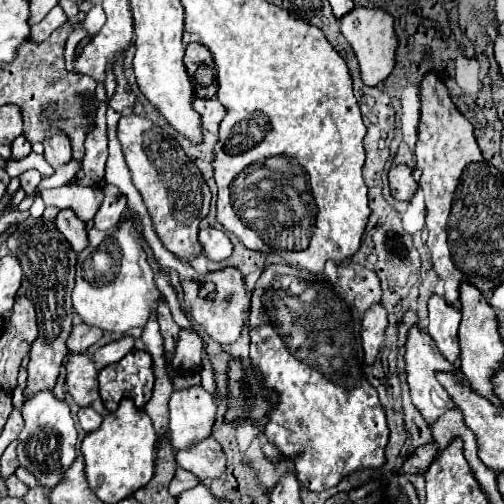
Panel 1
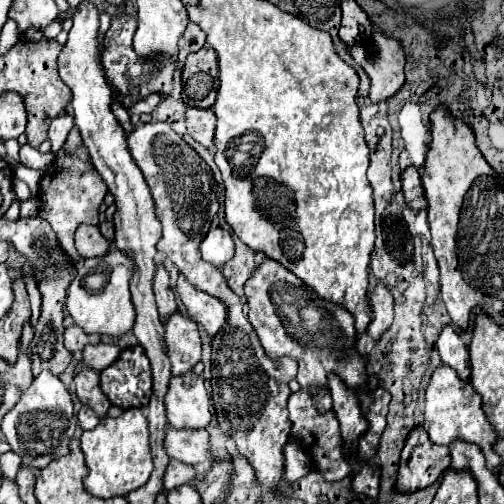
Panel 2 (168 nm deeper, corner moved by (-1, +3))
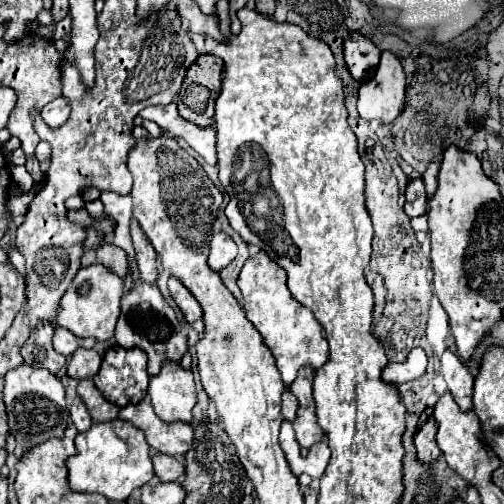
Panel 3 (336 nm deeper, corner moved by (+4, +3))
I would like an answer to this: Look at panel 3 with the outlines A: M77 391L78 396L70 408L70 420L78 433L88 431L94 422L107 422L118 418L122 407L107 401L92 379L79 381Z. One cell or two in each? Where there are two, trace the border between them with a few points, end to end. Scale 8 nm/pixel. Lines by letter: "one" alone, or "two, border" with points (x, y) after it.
A: two, border (78, 395), (86, 409), (93, 422)

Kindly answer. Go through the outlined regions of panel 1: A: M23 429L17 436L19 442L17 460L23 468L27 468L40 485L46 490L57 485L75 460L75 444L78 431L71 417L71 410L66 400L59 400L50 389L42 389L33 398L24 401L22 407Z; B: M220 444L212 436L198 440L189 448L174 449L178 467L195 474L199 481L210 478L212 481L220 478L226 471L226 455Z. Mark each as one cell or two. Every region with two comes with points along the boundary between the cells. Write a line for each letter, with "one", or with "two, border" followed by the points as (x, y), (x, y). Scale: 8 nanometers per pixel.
A: one
B: one

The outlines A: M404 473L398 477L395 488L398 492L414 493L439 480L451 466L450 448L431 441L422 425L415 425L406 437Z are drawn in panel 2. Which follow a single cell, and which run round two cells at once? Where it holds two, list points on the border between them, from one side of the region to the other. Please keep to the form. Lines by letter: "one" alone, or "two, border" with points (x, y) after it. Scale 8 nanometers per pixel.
A: one

